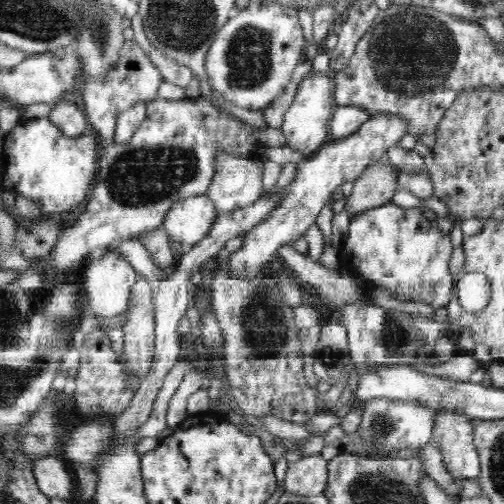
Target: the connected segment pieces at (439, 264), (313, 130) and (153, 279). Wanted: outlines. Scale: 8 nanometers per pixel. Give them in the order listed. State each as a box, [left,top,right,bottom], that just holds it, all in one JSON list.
[[339,202,456,309],[280,70,336,155],[108,238,175,285]]

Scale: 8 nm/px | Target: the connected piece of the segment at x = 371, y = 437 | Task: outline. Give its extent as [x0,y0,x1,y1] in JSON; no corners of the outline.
[358,398,434,451]

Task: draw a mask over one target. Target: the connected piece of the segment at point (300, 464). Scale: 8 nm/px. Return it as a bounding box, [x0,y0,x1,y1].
[284,454,328,496]

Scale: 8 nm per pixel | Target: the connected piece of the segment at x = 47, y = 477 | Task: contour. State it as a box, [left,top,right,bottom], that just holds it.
[32,459,74,503]

